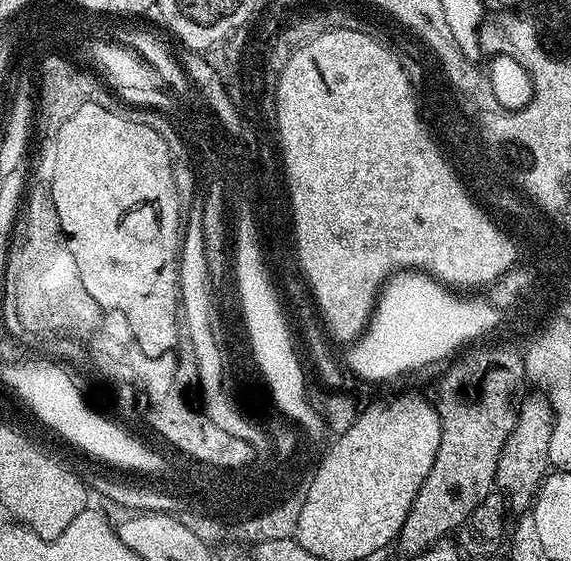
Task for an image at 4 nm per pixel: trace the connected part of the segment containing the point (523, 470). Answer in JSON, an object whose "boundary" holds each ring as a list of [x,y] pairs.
{"boundary":[[[546,397],[527,398],[524,402],[522,399],[518,403],[515,427],[509,440],[505,440],[505,448],[501,452],[495,473],[495,486],[503,489],[502,493],[509,502],[511,497],[511,502],[515,506],[530,507],[548,473],[551,466],[549,440],[553,440],[554,423],[555,411]]]}

